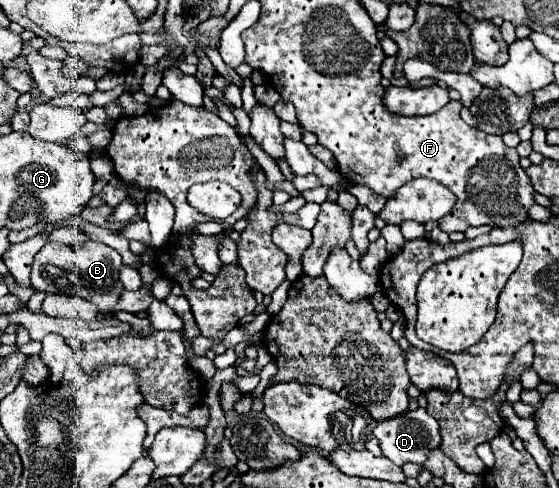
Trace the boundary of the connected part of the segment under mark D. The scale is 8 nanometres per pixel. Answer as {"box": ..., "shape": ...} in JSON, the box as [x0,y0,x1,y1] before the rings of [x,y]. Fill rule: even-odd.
{"box":[373,409,441,465],"shape":[[[417,409],[417,411],[407,411],[401,417],[393,417],[389,421],[381,421],[375,429],[373,429],[375,439],[381,445],[381,451],[387,459],[391,459],[395,465],[403,465],[403,463],[417,463],[423,465],[429,451],[437,449],[441,445],[441,435],[439,435],[439,425],[437,421],[425,411],[425,409]]]}

